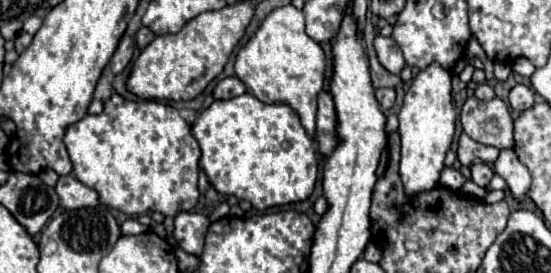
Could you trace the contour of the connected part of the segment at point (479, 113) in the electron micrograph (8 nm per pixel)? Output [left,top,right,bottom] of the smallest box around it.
[461,97,519,149]

